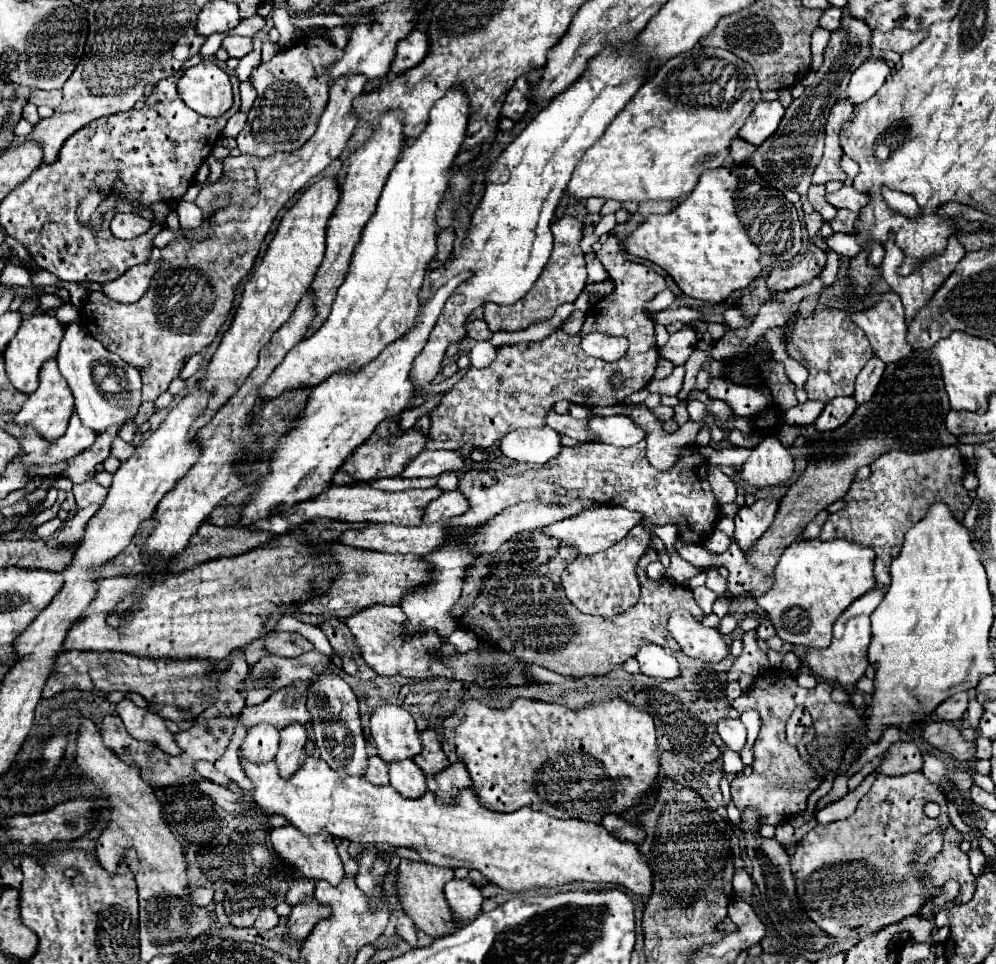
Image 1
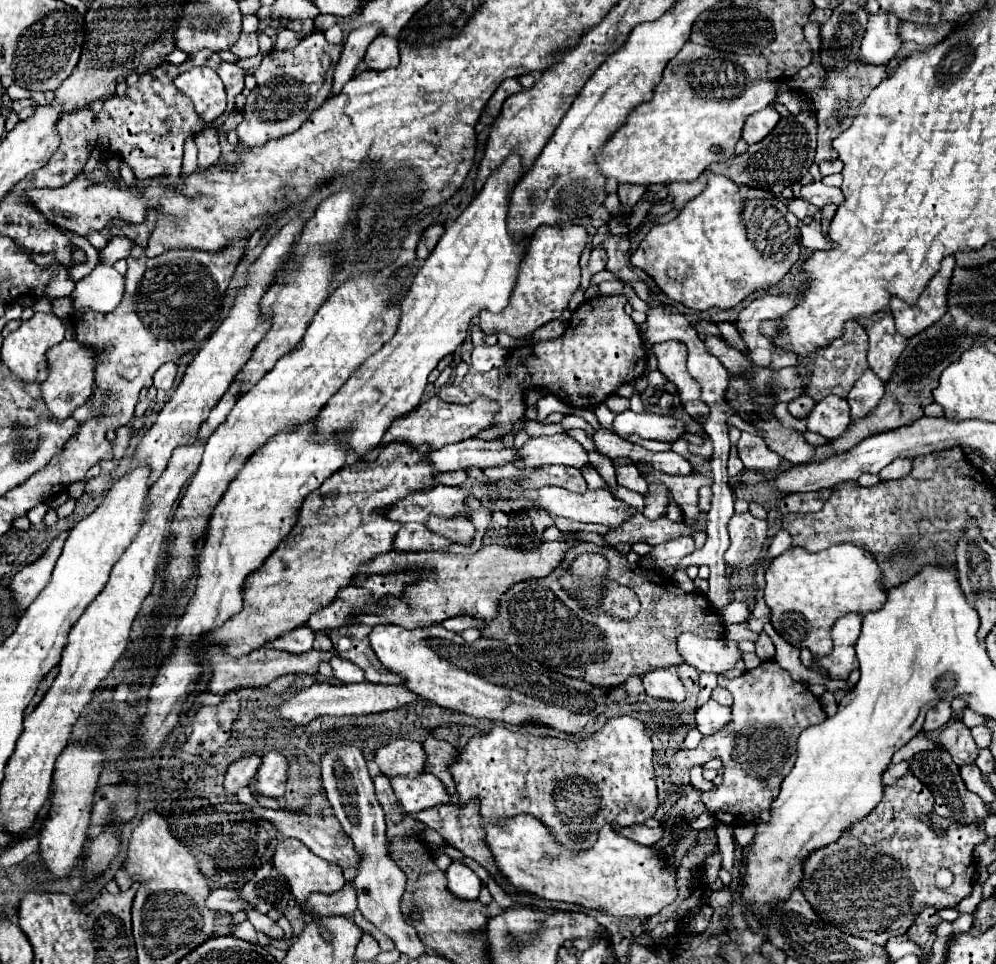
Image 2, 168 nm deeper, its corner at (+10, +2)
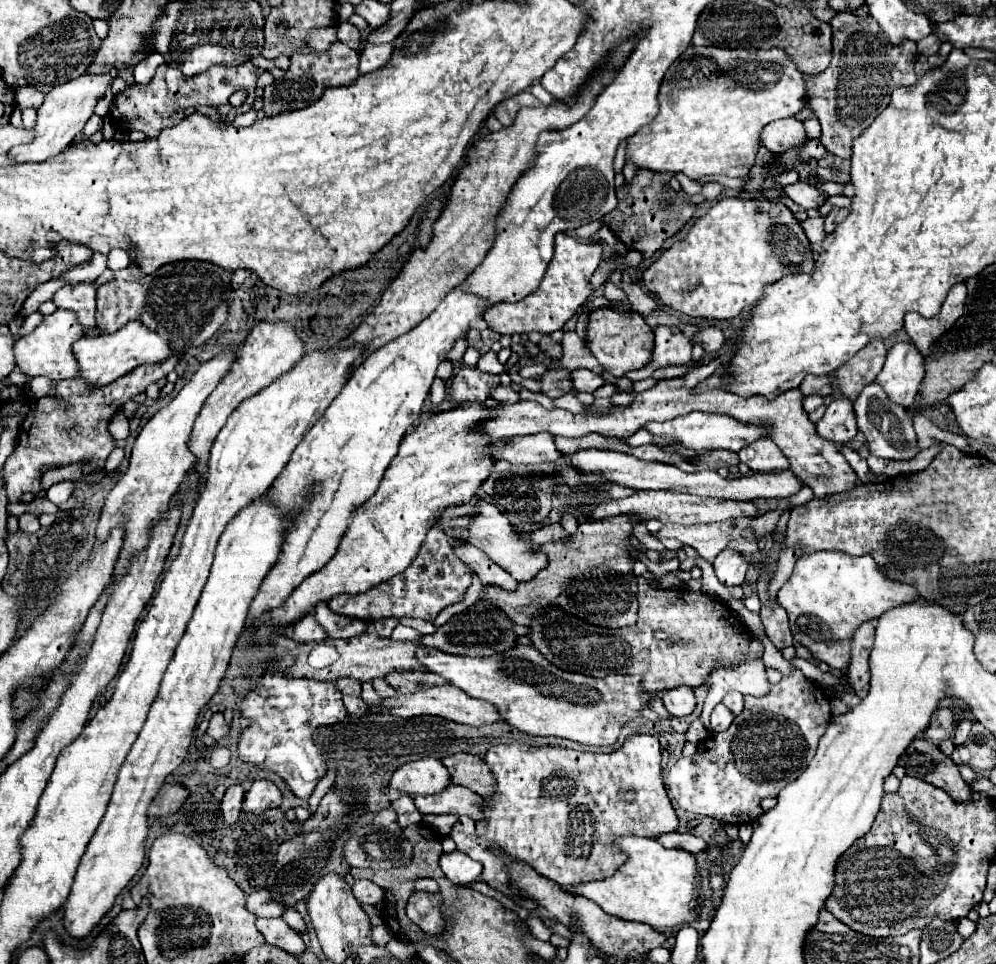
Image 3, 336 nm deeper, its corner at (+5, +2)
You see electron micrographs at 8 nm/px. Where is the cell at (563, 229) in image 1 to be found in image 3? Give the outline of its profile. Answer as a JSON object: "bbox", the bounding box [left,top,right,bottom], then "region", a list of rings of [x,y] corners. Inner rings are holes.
{"bbox":[483,233,603,335],"region":[[[559,233],[555,237],[555,253],[553,259],[547,265],[545,277],[537,291],[533,291],[529,297],[519,299],[517,303],[497,303],[489,311],[483,313],[483,319],[487,321],[489,329],[493,329],[499,335],[527,335],[527,333],[551,333],[561,329],[567,319],[571,319],[577,309],[591,297],[593,289],[589,287],[589,279],[599,267],[603,253],[601,243],[591,241],[579,241],[573,235]]]}

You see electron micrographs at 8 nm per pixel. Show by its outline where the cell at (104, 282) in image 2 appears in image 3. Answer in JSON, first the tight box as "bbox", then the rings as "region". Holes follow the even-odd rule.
{"bbox":[53,281,97,327],"region":[[[87,281],[87,283],[69,283],[61,287],[53,303],[59,309],[69,309],[77,315],[79,323],[83,327],[93,327],[93,313],[95,313],[95,297],[97,297],[97,283]]]}

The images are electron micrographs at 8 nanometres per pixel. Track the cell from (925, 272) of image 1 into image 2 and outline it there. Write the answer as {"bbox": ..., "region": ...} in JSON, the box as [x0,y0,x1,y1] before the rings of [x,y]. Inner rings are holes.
{"bbox":[890,257,954,339],"region":[[[948,257],[944,259],[936,277],[930,279],[930,291],[924,291],[924,295],[920,295],[916,307],[904,303],[902,299],[896,299],[896,297],[892,299],[890,311],[896,321],[896,331],[900,335],[910,339],[944,317],[948,309],[946,295],[948,295],[952,271],[954,271],[954,257]]]}

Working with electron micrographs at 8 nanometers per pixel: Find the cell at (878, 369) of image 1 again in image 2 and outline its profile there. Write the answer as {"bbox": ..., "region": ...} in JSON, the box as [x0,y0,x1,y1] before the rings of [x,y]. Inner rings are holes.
{"bbox":[848,369,884,419],"region":[[[868,369],[852,387],[850,395],[848,395],[848,403],[850,403],[850,415],[852,419],[862,419],[866,415],[870,415],[880,399],[884,395],[884,383],[872,373],[872,369]]]}

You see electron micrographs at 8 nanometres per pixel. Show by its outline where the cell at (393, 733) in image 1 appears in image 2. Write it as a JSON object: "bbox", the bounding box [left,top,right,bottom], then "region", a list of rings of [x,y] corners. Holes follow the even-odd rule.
{"bbox":[376,739,426,777],"region":[[[390,739],[376,751],[376,765],[386,777],[418,777],[424,773],[426,753],[420,743],[406,739]]]}

